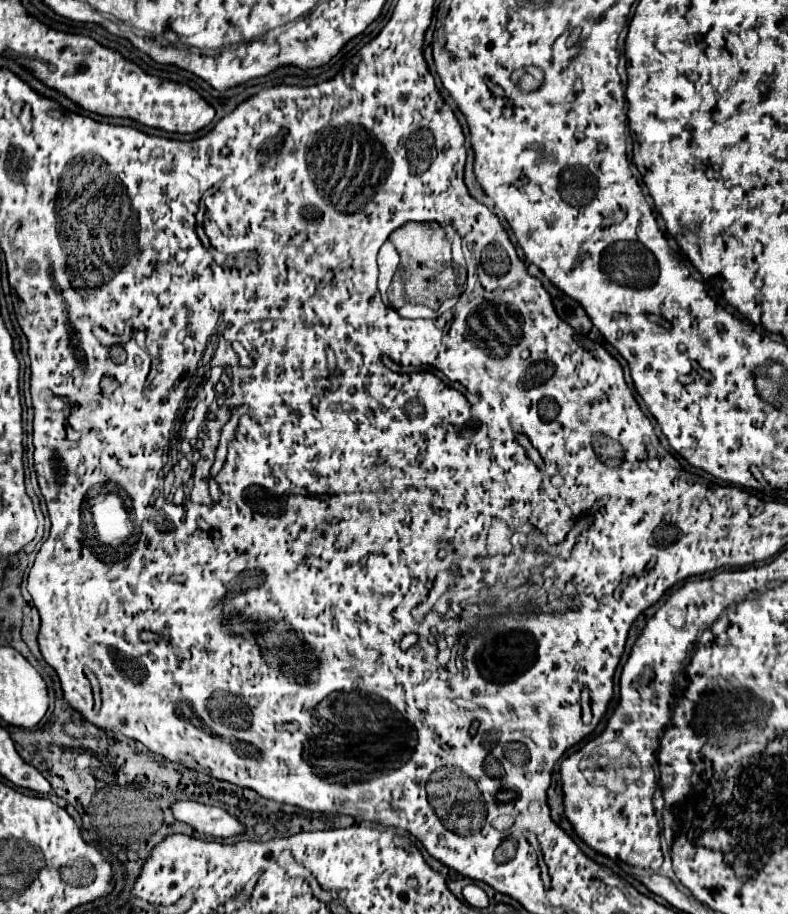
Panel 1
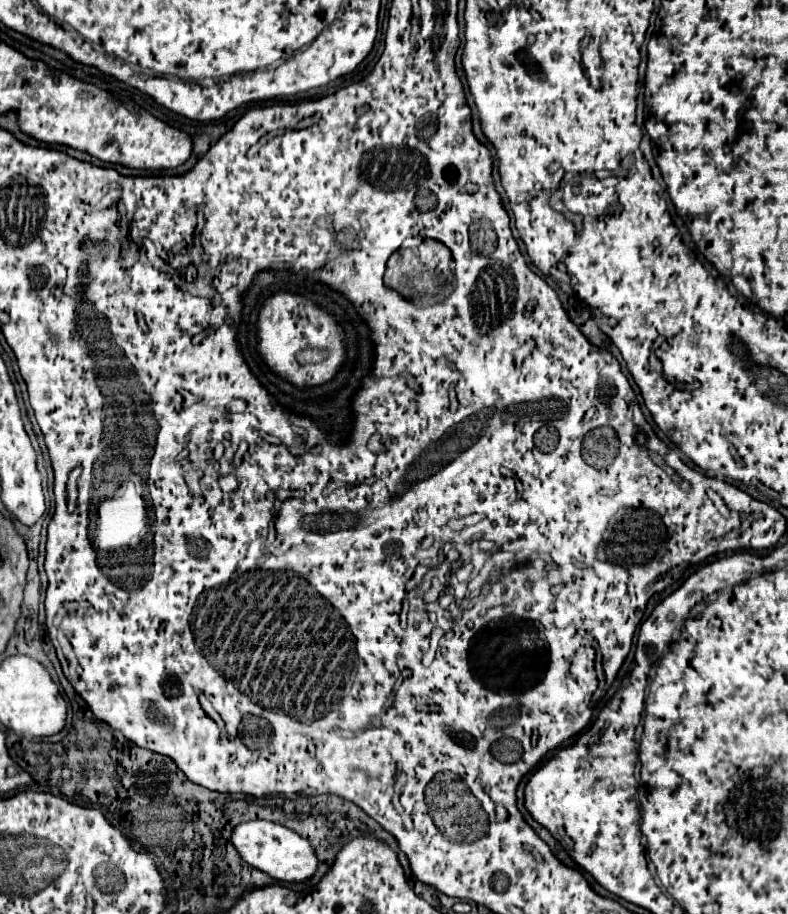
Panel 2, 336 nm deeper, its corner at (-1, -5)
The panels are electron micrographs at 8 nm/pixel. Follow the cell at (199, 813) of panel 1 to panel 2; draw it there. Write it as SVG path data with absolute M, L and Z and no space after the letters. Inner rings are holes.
M252 820L234 828L232 842L240 856L254 868L266 872L280 882L306 882L318 868L318 858L312 844L294 830L268 820Z

